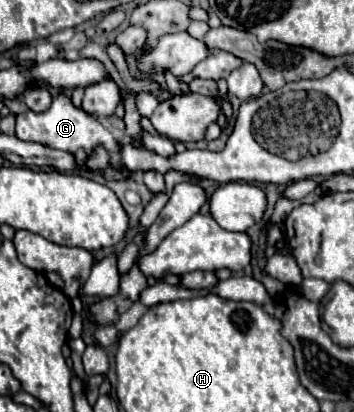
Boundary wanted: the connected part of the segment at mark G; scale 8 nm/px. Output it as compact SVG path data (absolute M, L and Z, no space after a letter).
M64 93L54 97L52 107L44 113L34 113L34 111L20 113L16 117L16 137L22 139L22 141L36 141L36 143L42 143L46 147L62 149L62 151L68 151L68 153L76 153L78 149L86 149L90 153L96 145L104 145L106 151L112 155L114 167L120 167L118 141L104 129L100 119L88 115L84 109L76 109Z

